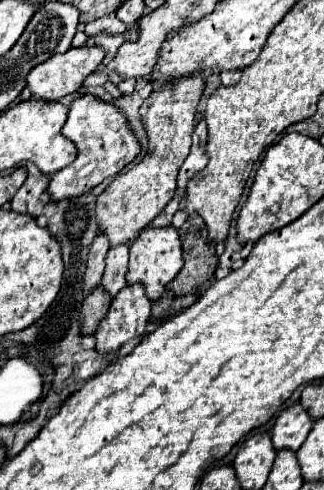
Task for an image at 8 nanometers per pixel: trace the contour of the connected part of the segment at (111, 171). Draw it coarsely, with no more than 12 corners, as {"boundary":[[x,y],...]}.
{"boundary":[[72,101],[62,133],[78,157],[50,177],[50,201],[118,175],[140,145],[114,105]]}

